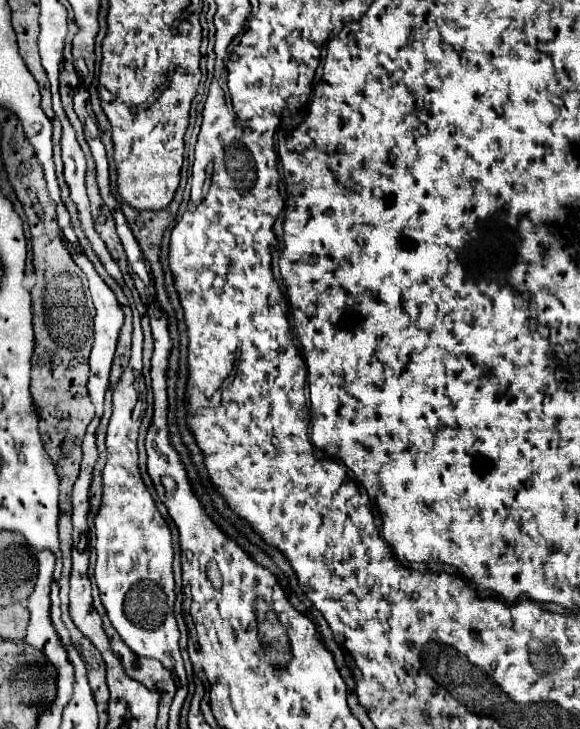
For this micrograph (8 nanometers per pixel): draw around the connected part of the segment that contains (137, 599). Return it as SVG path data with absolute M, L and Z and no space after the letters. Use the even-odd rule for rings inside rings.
M127 369L123 385L113 391L113 415L107 429L107 465L103 471L103 505L95 517L97 561L93 575L109 621L131 651L141 657L159 659L173 677L181 677L183 659L179 653L179 629L173 615L175 579L171 567L171 529L159 515L139 473L139 423L131 419L133 401L137 401L133 381L135 375Z

